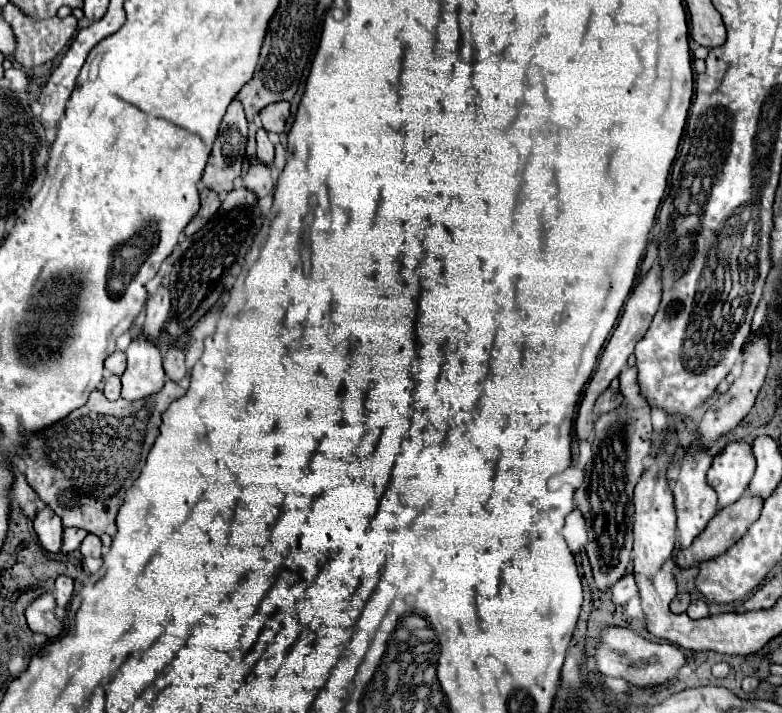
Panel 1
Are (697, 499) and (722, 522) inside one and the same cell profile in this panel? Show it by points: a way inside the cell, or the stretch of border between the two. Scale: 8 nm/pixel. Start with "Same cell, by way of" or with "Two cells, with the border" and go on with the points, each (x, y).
Two cells, with the border (681, 549), (689, 548), (692, 545), (694, 538), (702, 533), (702, 530), (706, 528), (708, 522), (714, 518), (719, 509)

